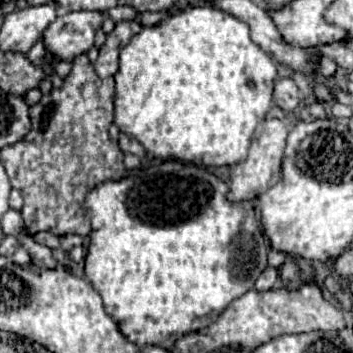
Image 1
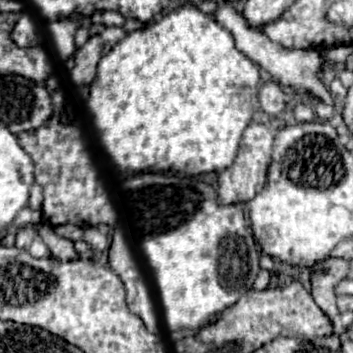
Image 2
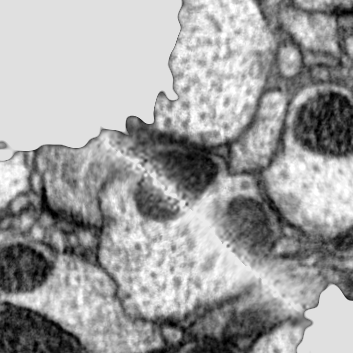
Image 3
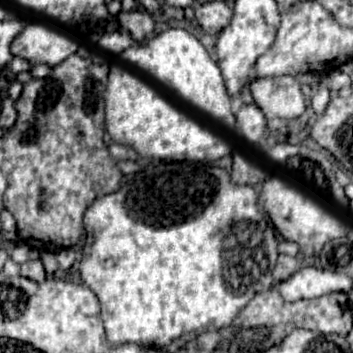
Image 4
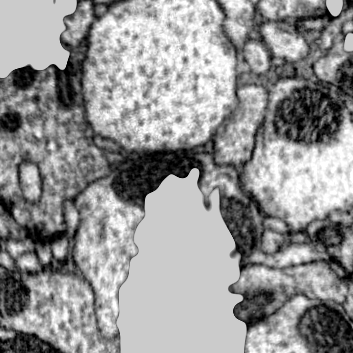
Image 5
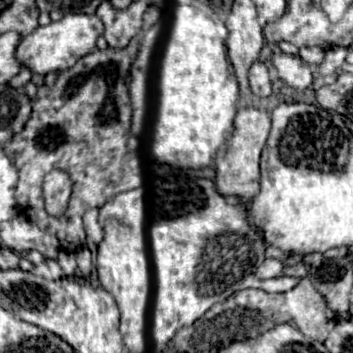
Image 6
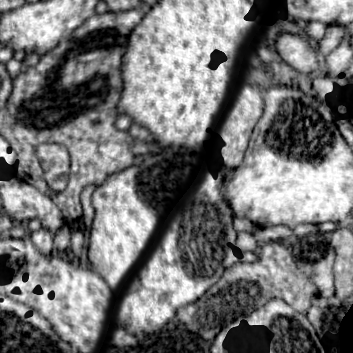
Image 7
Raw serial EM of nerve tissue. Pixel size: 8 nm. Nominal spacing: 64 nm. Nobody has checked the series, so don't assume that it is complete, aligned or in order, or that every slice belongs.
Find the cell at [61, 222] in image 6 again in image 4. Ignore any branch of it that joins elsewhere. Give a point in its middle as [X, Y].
[56, 161]

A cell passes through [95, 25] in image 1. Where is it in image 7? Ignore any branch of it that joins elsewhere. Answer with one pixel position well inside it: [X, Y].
[40, 26]

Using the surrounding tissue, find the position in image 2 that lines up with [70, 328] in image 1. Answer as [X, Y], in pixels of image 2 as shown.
[91, 318]

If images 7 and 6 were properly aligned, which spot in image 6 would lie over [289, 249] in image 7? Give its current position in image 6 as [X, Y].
[310, 275]

